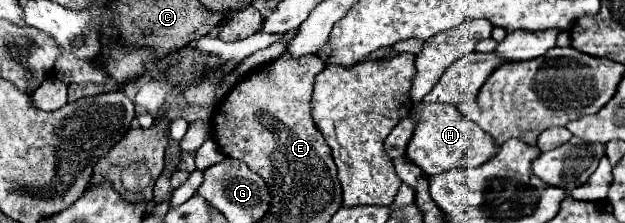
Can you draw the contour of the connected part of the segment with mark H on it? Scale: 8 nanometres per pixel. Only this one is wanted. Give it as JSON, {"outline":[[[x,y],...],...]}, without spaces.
{"outline":[[[418,103],[414,105],[418,115],[414,135],[408,141],[406,157],[418,165],[426,175],[438,175],[454,167],[476,167],[490,161],[498,153],[498,143],[472,119],[464,119],[456,105],[444,103]]]}

